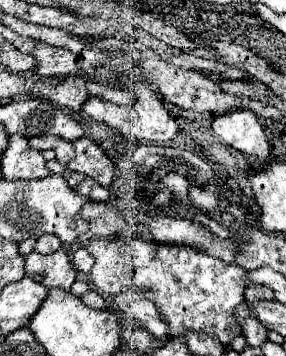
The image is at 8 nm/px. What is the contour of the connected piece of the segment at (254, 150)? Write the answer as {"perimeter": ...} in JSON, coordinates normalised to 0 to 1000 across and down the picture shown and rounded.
{"perimeter":[[[811,309],[748,331],[741,365],[790,410],[825,416],[867,444],[923,455],[944,438],[944,404],[930,393],[930,376],[895,320],[874,309]]]}

